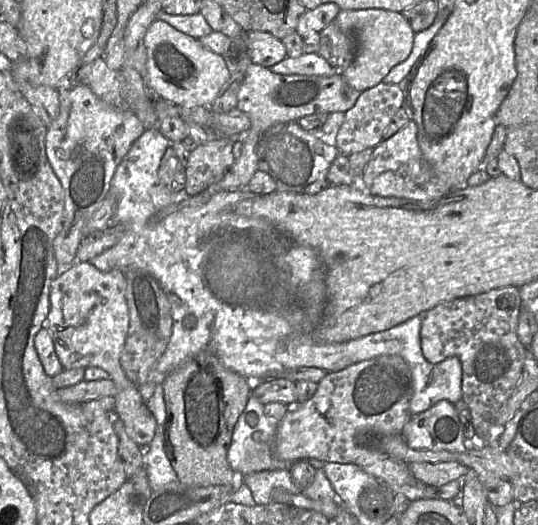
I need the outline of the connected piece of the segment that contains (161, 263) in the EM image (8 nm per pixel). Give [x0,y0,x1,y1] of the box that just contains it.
[89,128,462,416]

